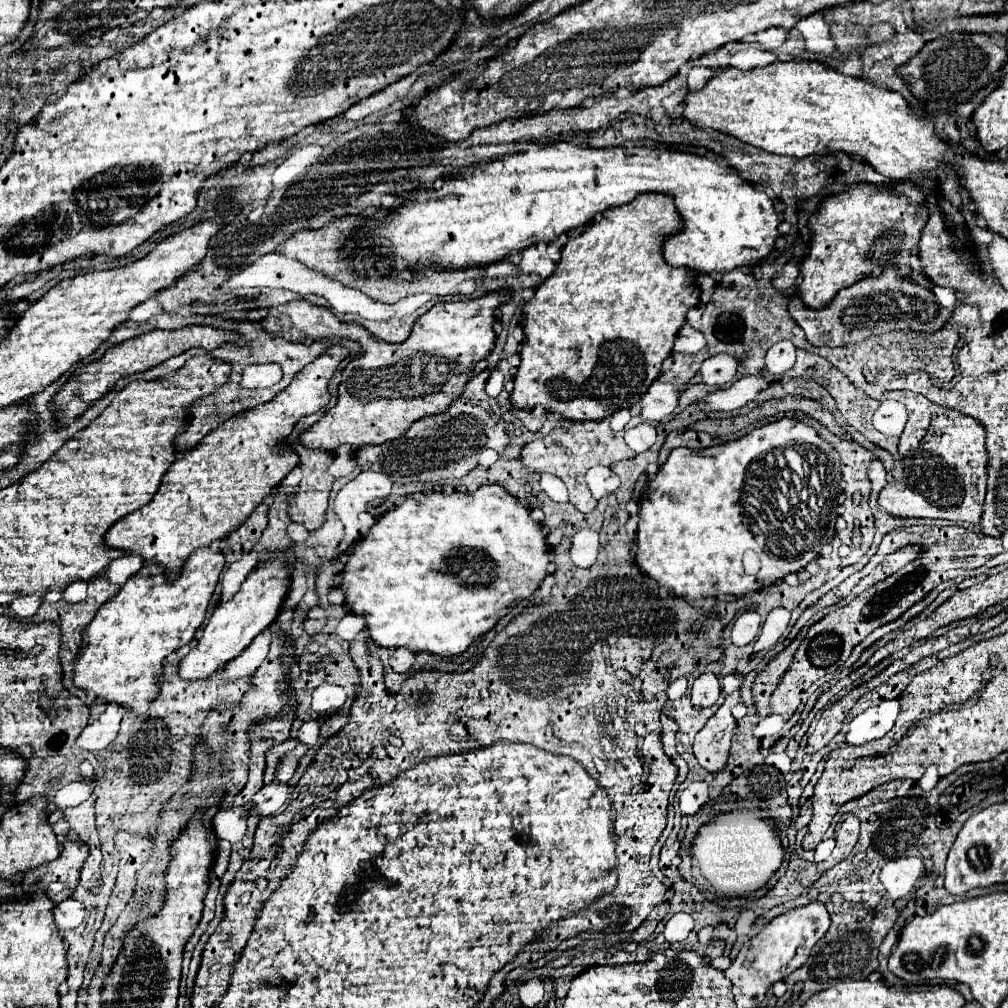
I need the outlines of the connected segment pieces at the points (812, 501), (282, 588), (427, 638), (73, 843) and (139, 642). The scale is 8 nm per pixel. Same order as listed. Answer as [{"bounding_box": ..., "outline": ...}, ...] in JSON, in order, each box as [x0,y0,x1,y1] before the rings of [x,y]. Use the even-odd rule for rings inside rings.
[{"bounding_box":[636,419,842,601],"outline":[[[778,419],[774,423],[768,423],[764,427],[752,429],[748,435],[720,443],[708,449],[688,449],[688,447],[678,447],[670,453],[668,461],[660,467],[656,479],[648,485],[644,501],[640,505],[640,523],[638,523],[638,551],[636,551],[636,563],[640,569],[644,569],[652,579],[656,579],[660,585],[670,589],[676,597],[682,597],[686,601],[692,599],[704,599],[704,597],[718,597],[724,593],[730,595],[746,595],[752,591],[760,591],[768,585],[774,585],[776,581],[784,579],[788,573],[796,573],[802,567],[806,567],[810,561],[814,561],[820,555],[820,549],[824,543],[830,543],[834,537],[834,525],[838,519],[838,507],[840,507],[840,495],[842,495],[842,471],[840,471],[840,455],[836,449],[824,441],[810,425],[796,421],[796,419]],[[794,449],[796,451],[796,469],[790,467],[786,459],[786,451]]]},{"bounding_box":[180,555,290,681],"outline":[[[276,555],[276,557],[268,559],[264,567],[250,571],[248,577],[244,579],[244,583],[240,585],[238,593],[232,599],[228,599],[216,607],[214,615],[210,617],[208,625],[204,627],[202,639],[196,641],[196,645],[190,649],[190,653],[182,659],[180,677],[190,679],[190,681],[210,677],[216,669],[224,667],[228,661],[238,657],[254,641],[254,637],[260,635],[278,617],[282,601],[288,593],[288,579],[290,579],[290,571],[286,567],[284,555]]]},{"bounding_box":[342,485,550,657],"outline":[[[484,485],[474,493],[426,493],[422,495],[418,501],[404,501],[402,505],[398,505],[396,509],[392,509],[390,513],[382,515],[376,525],[370,529],[368,537],[364,537],[362,541],[358,541],[354,547],[348,549],[348,561],[344,565],[344,579],[342,579],[342,589],[346,593],[346,605],[350,607],[352,613],[362,615],[368,623],[370,629],[370,637],[378,647],[386,647],[386,649],[398,649],[398,647],[408,647],[410,651],[418,653],[418,651],[428,651],[440,657],[456,657],[460,653],[464,653],[480,635],[488,633],[498,621],[500,615],[504,613],[504,609],[512,607],[514,603],[528,599],[544,581],[544,577],[548,575],[548,553],[550,553],[550,543],[546,539],[546,535],[542,533],[542,523],[534,521],[530,517],[530,509],[526,505],[522,505],[516,497],[512,497],[504,487],[500,485]]]},{"bounding_box":[22,839,88,905],"outline":[[[66,839],[58,859],[40,865],[24,875],[22,889],[24,891],[44,889],[46,895],[52,897],[54,905],[58,905],[60,901],[72,897],[86,857],[88,857],[88,845],[84,841]]]},{"bounding_box":[74,547,224,713],"outline":[[[200,547],[190,555],[182,575],[174,581],[164,577],[164,569],[158,563],[146,563],[138,575],[120,587],[116,597],[98,609],[96,617],[84,629],[86,645],[74,665],[74,683],[128,711],[146,713],[148,703],[160,693],[156,677],[162,675],[166,655],[188,645],[204,623],[206,607],[224,563],[222,549]]]}]

